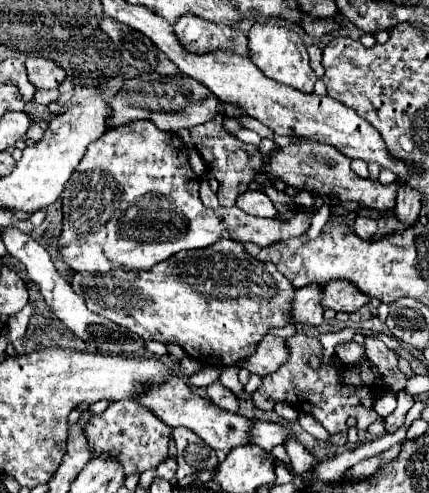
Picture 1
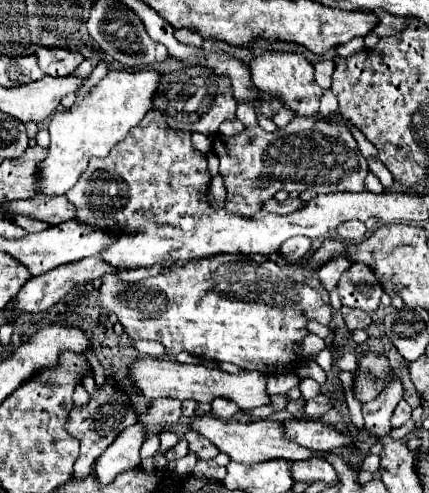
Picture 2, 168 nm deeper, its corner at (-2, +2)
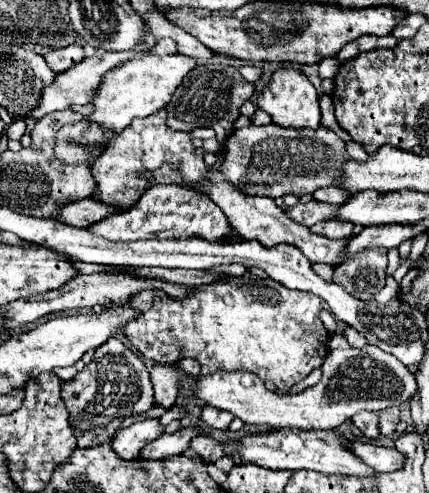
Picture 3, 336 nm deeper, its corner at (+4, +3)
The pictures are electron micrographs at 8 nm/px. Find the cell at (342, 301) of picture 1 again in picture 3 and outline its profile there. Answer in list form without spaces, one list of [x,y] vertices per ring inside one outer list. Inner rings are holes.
[[[386,247],[360,251],[356,257],[348,259],[348,263],[334,267],[334,281],[338,281],[350,295],[356,295],[356,299],[364,299],[366,303],[372,301],[386,285],[386,253]]]

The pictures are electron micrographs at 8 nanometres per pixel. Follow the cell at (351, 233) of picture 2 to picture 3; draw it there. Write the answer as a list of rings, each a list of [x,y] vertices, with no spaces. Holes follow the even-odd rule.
[[[332,221],[332,223],[316,223],[314,227],[310,227],[312,233],[316,235],[324,235],[328,239],[348,239],[352,235],[354,225],[348,221]]]

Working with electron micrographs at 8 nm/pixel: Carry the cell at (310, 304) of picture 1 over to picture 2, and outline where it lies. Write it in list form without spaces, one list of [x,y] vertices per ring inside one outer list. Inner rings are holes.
[[[330,260],[330,264],[324,264],[318,274],[320,274],[320,284],[330,292],[332,288],[336,288],[340,274],[348,268],[350,264],[346,264],[346,260]]]

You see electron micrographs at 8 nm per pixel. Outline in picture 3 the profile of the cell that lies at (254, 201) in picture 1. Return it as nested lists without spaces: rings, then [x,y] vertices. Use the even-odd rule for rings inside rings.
[[[308,201],[308,203],[298,203],[294,207],[290,207],[286,211],[286,215],[290,219],[294,219],[300,225],[312,227],[318,221],[328,221],[328,219],[336,219],[340,205],[328,205],[328,203],[320,203],[320,201]]]

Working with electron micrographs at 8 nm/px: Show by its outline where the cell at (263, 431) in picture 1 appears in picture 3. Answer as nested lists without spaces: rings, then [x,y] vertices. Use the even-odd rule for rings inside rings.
[[[354,441],[352,451],[370,467],[376,471],[398,471],[404,467],[404,455],[398,449],[388,449],[388,447],[378,447],[370,441]]]

